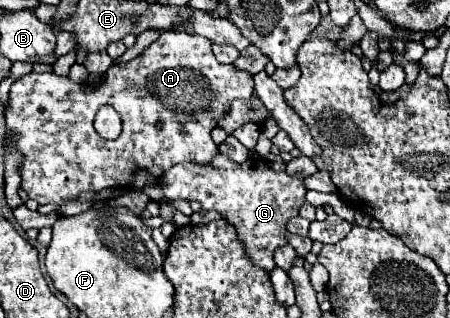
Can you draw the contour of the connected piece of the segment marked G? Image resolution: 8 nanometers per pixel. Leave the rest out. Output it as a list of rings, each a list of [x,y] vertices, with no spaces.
[[[216,154],[210,164],[182,162],[172,166],[160,182],[168,200],[196,200],[202,210],[216,210],[226,222],[236,226],[238,240],[246,256],[262,270],[274,270],[274,250],[288,242],[288,220],[298,216],[300,206],[306,202],[306,186],[302,174],[276,172],[266,160],[250,156],[244,164]]]

